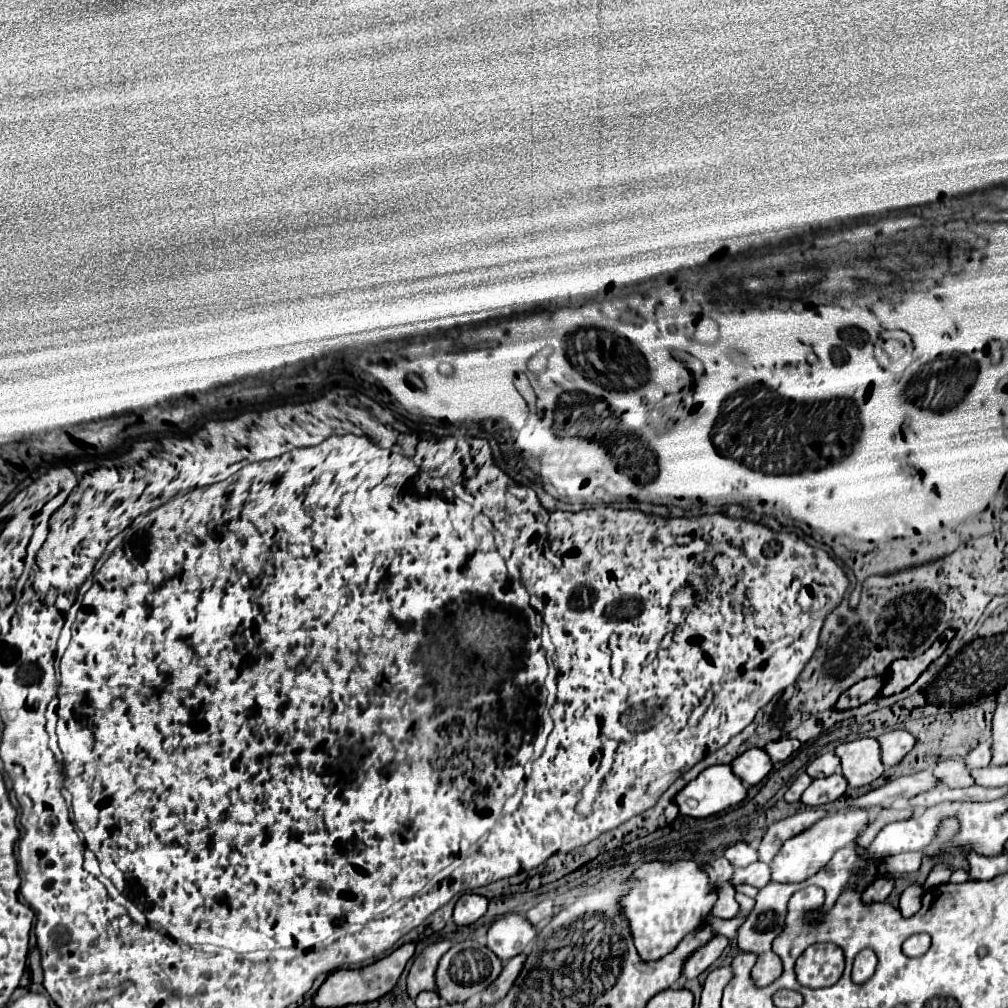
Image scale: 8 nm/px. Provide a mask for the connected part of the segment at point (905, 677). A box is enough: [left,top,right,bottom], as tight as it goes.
[882,638,946,696]

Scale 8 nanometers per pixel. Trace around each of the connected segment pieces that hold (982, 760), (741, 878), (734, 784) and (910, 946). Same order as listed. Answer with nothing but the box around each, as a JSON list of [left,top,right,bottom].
[[966,742,992,768],[730,860,770,888],[676,764,746,818],[902,934,930,958]]

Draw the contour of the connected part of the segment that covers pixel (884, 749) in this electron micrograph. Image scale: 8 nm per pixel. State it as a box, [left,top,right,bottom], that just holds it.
[878,730,914,768]

